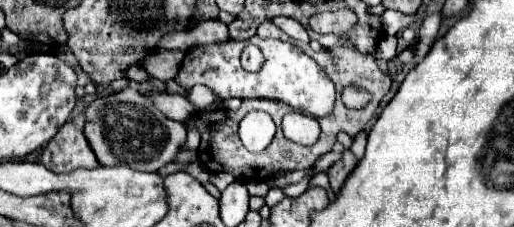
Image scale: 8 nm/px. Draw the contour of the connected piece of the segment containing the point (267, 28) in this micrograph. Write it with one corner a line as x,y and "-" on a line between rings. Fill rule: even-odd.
265,21
265,23
261,23
259,25
259,29
257,29
257,35
261,38
274,38
283,40
283,37
287,37
279,27
275,27
271,21

